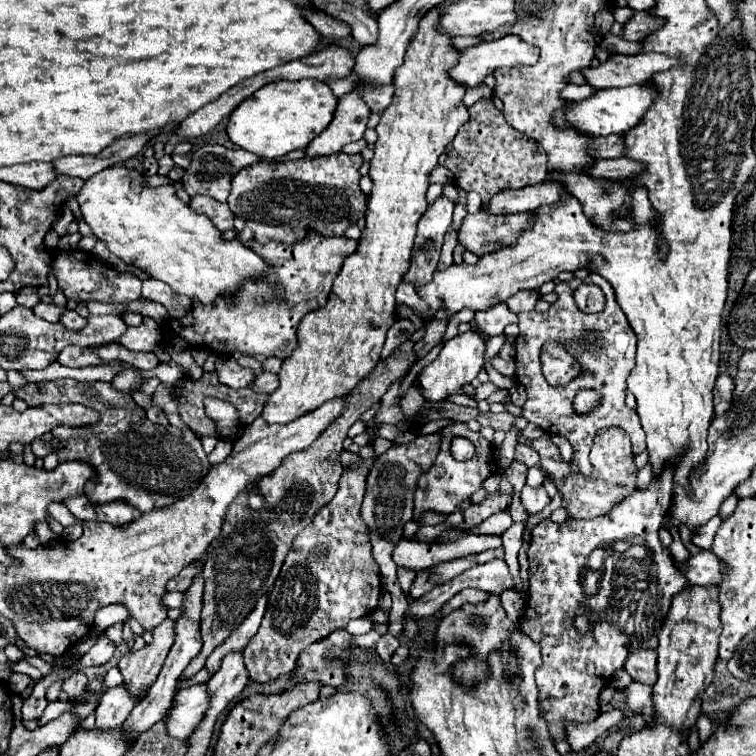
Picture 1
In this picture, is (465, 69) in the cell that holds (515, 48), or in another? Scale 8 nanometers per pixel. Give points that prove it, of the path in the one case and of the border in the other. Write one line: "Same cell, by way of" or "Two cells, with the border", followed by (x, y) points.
Same cell, by way of (498, 48)

